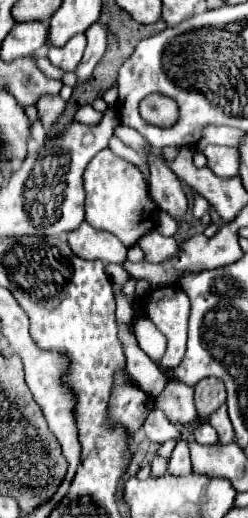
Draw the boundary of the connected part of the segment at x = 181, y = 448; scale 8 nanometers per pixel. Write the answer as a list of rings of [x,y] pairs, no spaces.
[[[187,436],[177,442],[169,466],[167,466],[169,476],[189,476],[191,474],[191,460],[189,460],[189,448],[187,448]]]

